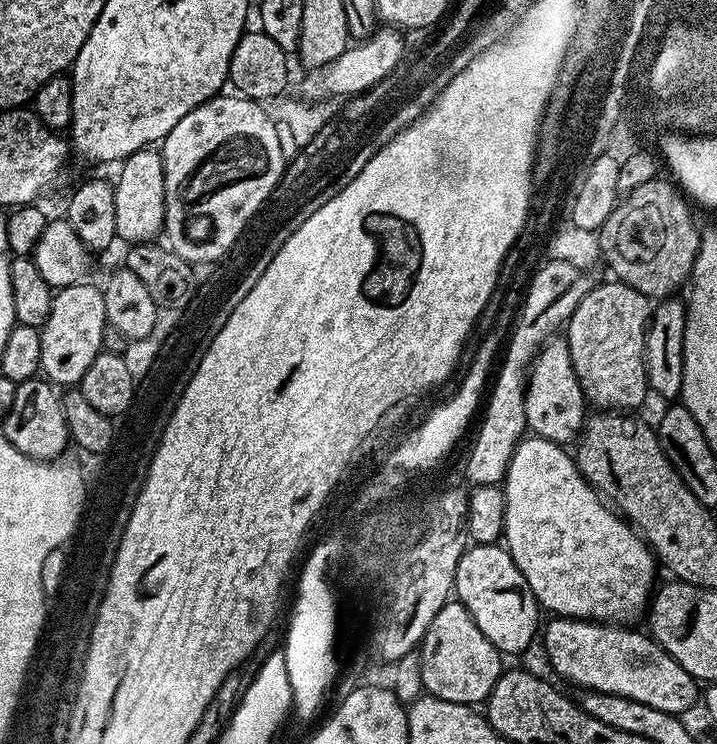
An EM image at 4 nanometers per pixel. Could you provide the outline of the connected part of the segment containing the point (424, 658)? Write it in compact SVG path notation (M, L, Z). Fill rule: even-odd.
M447 602L434 615L418 645L424 692L446 702L480 706L487 701L502 671L502 653L478 630L474 618L459 602Z

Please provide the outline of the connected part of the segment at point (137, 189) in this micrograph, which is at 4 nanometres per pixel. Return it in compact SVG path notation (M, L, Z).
M155 147L140 148L130 154L119 165L120 173L114 179L114 226L116 235L122 241L128 240L129 245L155 241L164 231L164 171L162 158Z

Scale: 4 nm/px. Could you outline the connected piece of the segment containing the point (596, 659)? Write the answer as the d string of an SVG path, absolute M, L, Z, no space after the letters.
M552 618L547 624L548 621L542 628L544 652L553 670L562 679L577 684L580 690L630 698L654 706L654 710L673 714L684 714L695 704L697 707L697 680L682 670L675 658L651 635L635 632L632 626L621 626L616 622Z

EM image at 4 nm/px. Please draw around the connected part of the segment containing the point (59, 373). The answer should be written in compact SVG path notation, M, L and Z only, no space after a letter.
M81 282L59 289L52 297L50 314L40 325L42 354L40 372L53 385L79 385L86 374L90 362L102 351L103 330L108 326L104 293L99 287Z

